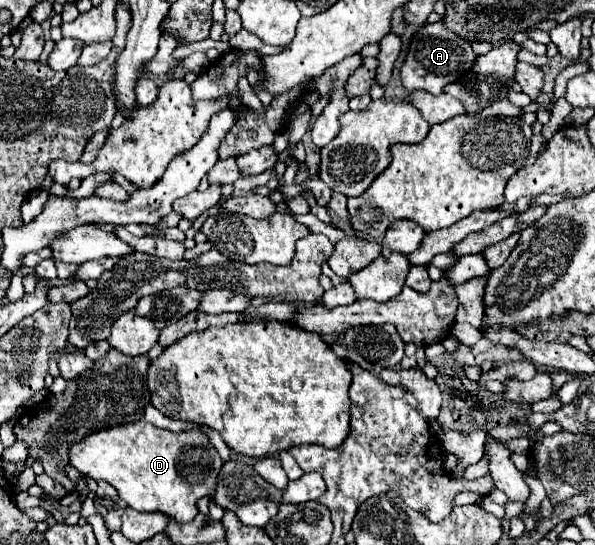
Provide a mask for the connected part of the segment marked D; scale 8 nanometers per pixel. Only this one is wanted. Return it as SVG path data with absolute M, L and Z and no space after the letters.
M147 420L89 434L69 450L69 464L93 480L109 482L133 510L161 512L179 524L197 514L197 500L213 494L223 460L203 432L169 432Z

